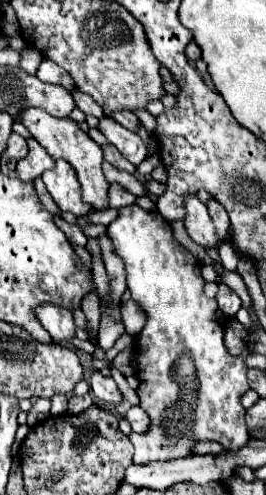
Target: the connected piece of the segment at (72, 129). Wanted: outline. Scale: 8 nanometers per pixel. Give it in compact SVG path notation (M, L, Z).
M29 107L29 109L23 109L17 119L29 129L29 133L41 143L41 147L45 147L45 151L55 161L61 157L61 159L65 159L65 161L69 161L73 165L73 169L77 171L81 189L83 189L83 201L93 205L93 209L107 209L107 189L109 189L109 183L105 181L105 177L101 173L101 163L103 163L101 147L85 131L81 131L81 127L75 121L71 121L67 117L59 119L59 117L49 115L47 111Z

